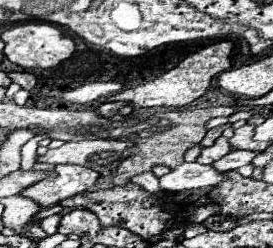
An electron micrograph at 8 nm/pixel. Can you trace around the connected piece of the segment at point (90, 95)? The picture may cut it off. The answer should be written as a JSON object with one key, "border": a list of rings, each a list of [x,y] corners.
{"border":[[[94,81],[94,83],[84,83],[76,89],[68,89],[62,93],[62,97],[70,103],[78,103],[78,105],[84,105],[84,103],[92,103],[92,101],[98,101],[100,97],[108,97],[112,93],[118,93],[122,89],[120,83],[116,81]]]}

